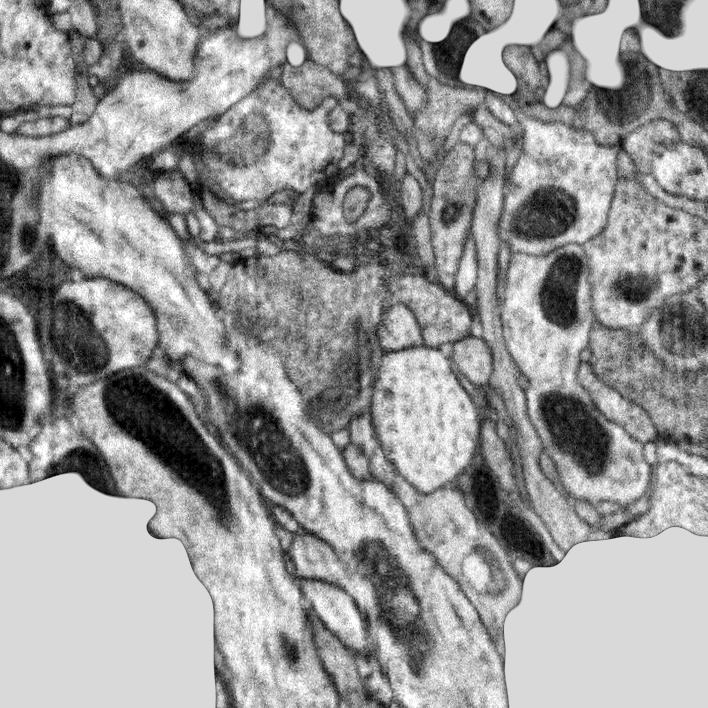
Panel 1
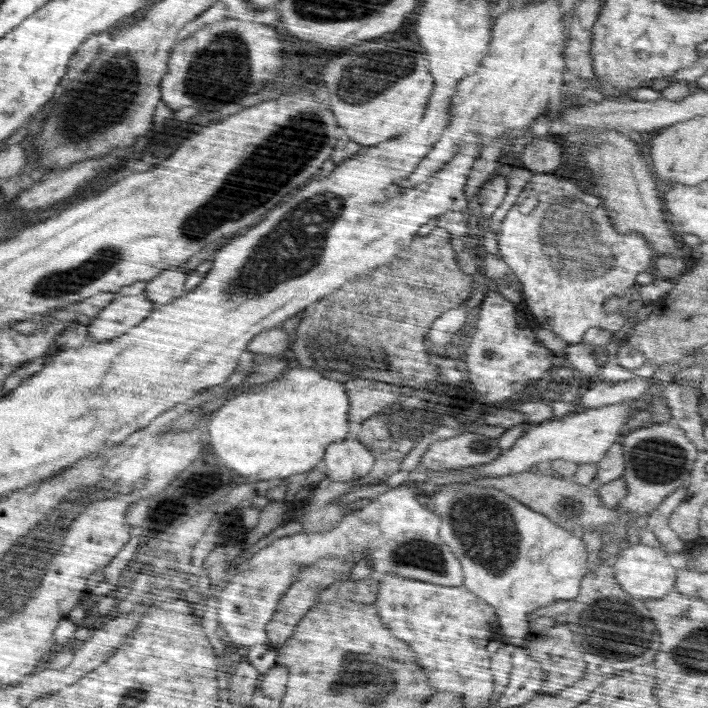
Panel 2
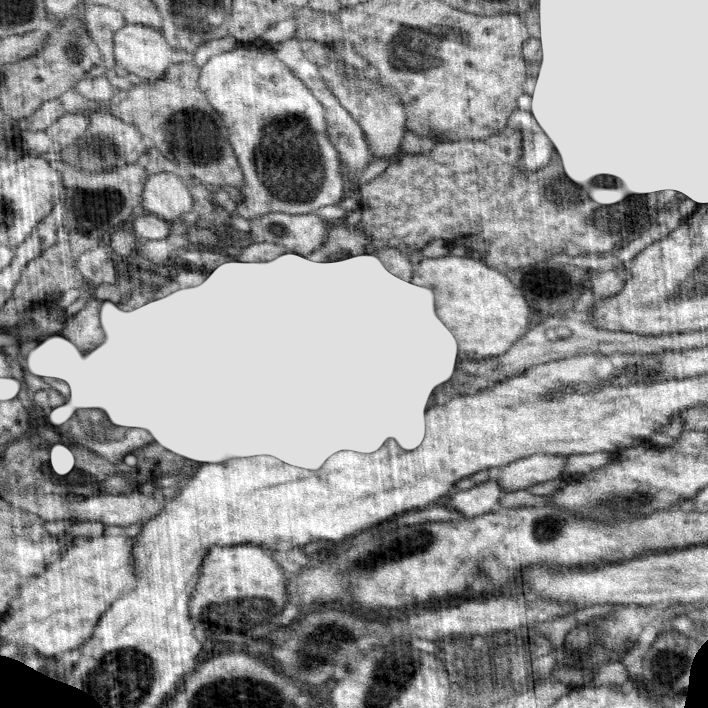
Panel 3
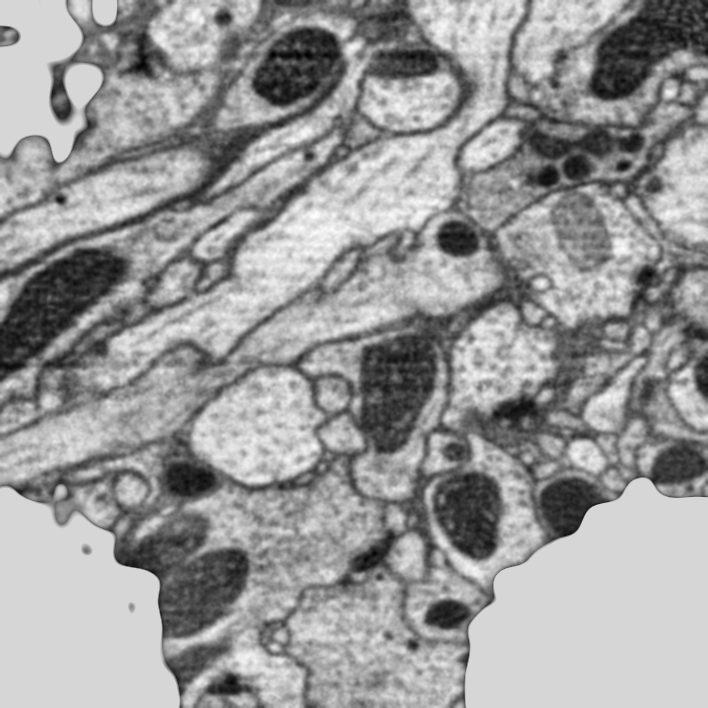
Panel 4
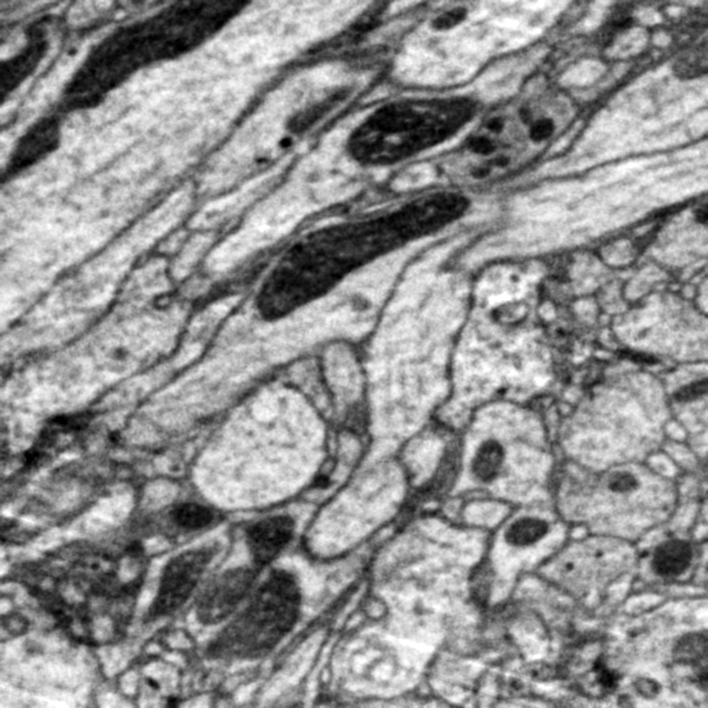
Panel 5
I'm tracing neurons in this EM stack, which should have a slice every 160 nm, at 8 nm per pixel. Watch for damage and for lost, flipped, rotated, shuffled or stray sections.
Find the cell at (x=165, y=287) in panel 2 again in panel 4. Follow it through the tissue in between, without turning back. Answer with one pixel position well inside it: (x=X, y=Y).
(x=215, y=244)

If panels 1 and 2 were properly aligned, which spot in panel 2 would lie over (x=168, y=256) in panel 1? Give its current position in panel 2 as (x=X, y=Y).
(x=454, y=169)

